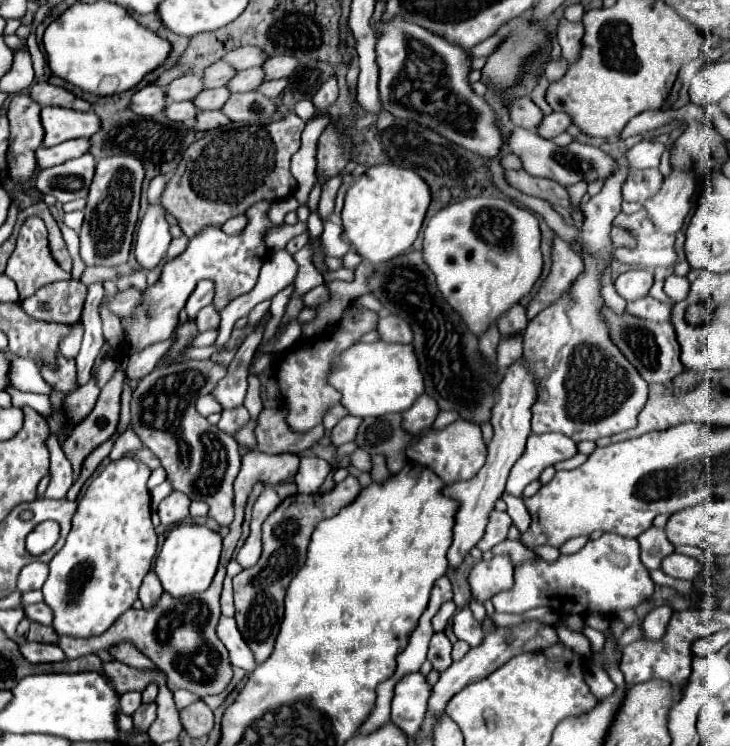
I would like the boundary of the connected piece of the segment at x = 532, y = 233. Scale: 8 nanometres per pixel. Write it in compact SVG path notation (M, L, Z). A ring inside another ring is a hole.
M465 198L439 210L427 224L423 232L423 260L435 274L437 288L443 292L443 298L467 324L469 332L481 336L491 326L497 326L497 320L515 304L519 304L535 286L543 272L543 256L539 250L541 232L539 222L533 212L519 208L501 198Z

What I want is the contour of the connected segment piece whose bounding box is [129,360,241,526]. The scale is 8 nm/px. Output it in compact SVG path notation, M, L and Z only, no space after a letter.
M187 360L181 364L161 366L139 380L131 396L129 428L139 436L161 462L173 490L187 494L191 500L209 504L209 516L221 526L233 520L233 482L241 468L237 442L217 426L197 426L195 402L201 394L225 376L225 370L211 360Z

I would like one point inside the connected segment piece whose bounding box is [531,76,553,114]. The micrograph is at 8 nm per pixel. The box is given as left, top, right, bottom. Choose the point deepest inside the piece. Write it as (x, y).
(538, 95)

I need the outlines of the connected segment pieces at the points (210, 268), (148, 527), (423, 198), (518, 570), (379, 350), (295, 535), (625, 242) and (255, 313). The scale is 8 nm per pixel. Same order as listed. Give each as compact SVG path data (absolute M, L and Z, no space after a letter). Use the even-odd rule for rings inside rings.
M263 200L259 204L253 204L245 216L247 226L239 234L225 234L221 226L207 226L197 236L193 236L185 248L183 254L169 260L163 266L161 278L147 288L143 308L137 310L135 318L123 320L125 330L125 350L129 354L143 350L145 346L171 338L175 326L177 326L177 314L185 306L189 294L193 292L193 286L197 286L199 280L213 280L215 284L215 298L213 306L217 312L221 312L233 298L247 294L253 290L259 278L259 268L269 258L269 248L265 246L263 238L269 230L269 204L273 200ZM259 244L261 244L261 258L259 258Z
M133 458L115 460L89 484L85 496L79 500L73 528L65 546L49 562L49 576L43 584L43 596L53 610L53 628L57 636L99 636L137 600L141 580L149 572L157 554L157 534L151 524L151 498L147 490L149 474L151 470L143 462Z
M393 164L371 166L357 182L351 184L345 194L345 206L341 214L345 238L371 264L381 264L401 256L409 252L411 244L415 242L429 202L431 190L415 170Z
M603 534L599 540L589 540L575 554L561 554L555 562L545 562L541 556L515 566L515 584L507 592L493 596L497 612L523 614L525 610L549 606L559 614L607 614L635 608L653 594L649 570L639 560L639 542L617 534Z
M383 340L373 344L357 342L343 352L333 362L329 384L343 394L341 404L349 410L349 414L361 418L405 412L425 392L419 360L415 360L415 348L411 348L411 344L389 344Z
M347 476L341 484L337 484L331 492L323 494L291 494L287 496L277 510L263 522L263 552L255 566L243 570L233 578L235 588L235 620L237 628L253 650L255 662L265 662L271 652L275 638L279 634L279 626L283 620L283 598L289 582L303 568L307 560L307 546L315 526L339 514L345 506L349 506L361 492L361 484L355 476Z
M613 226L611 228L611 244L615 244L615 248L621 248L621 246L627 246L627 248L635 248L635 236L625 230L625 228L619 228L619 226Z
M261 302L261 304L257 304L257 306L249 312L249 316L247 316L247 326L255 326L255 324L263 318L263 314L269 310L269 304L271 304L271 302Z

